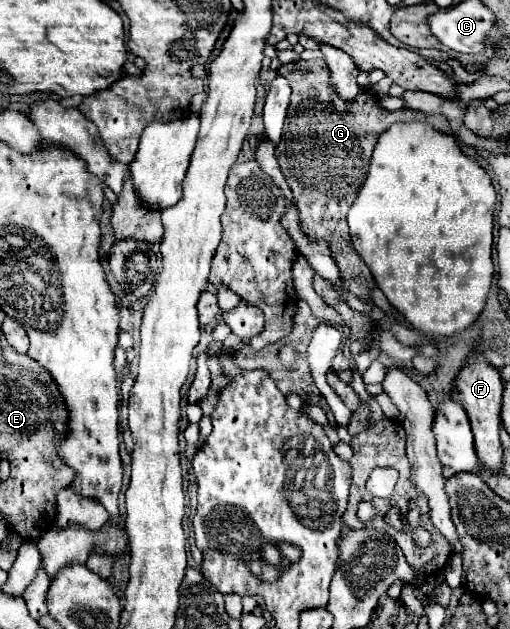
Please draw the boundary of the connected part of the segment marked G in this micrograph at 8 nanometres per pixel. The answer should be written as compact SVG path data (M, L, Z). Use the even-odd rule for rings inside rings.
M323 58L283 64L277 72L289 80L293 94L285 116L285 132L281 136L281 144L275 146L275 156L293 192L295 206L299 208L301 232L313 242L325 240L333 252L335 264L341 270L341 282L349 282L349 290L355 296L373 304L371 292L377 284L373 282L373 274L357 250L351 248L345 216L367 178L377 136L395 122L413 120L415 114L407 110L383 110L379 106L379 98L371 90L361 90L353 104L345 104L345 100L329 88L329 68ZM353 276L357 276L359 282L351 282Z

